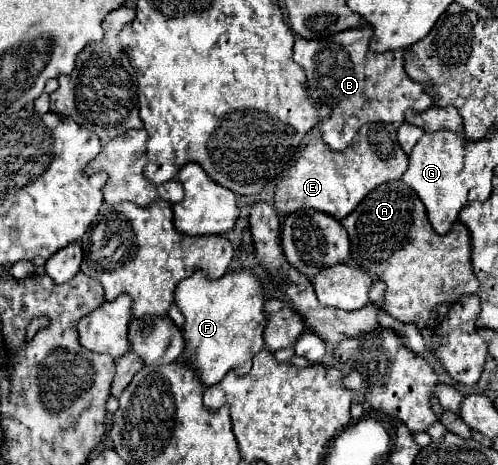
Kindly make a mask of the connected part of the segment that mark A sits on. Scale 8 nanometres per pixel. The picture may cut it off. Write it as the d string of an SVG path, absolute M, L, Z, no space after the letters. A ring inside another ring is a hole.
M389 181L385 185L379 185L341 223L349 231L353 259L365 271L377 275L381 281L387 283L383 307L391 317L395 317L401 323L413 323L419 329L423 327L433 329L445 319L447 311L451 309L449 307L451 303L455 303L461 295L479 291L479 279L475 277L473 267L471 267L469 229L461 221L457 221L447 235L437 235L433 227L429 225L429 217L427 217L427 211L421 199L417 197L417 193L411 187L405 187L403 181Z

